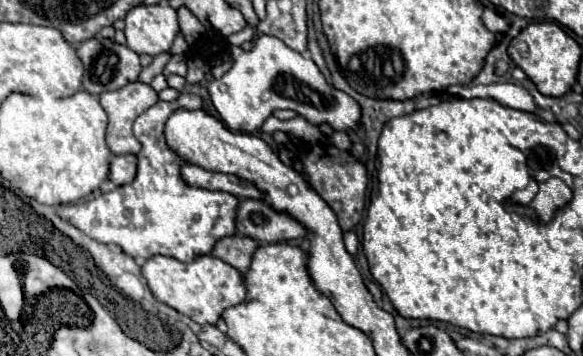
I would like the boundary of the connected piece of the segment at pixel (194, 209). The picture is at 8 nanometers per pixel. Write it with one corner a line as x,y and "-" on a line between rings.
181,92
175,102
159,100
135,120
133,128
141,150
137,154
137,176
131,184
117,186
83,204
63,204
57,208
57,214
93,240
117,244
137,260
149,260
161,254
181,262
193,262
199,256
211,254
221,238
233,236
239,198
227,192
205,192
203,188
189,186
181,176
181,156
165,140
165,122
179,108
199,110
203,108
203,100
197,94

